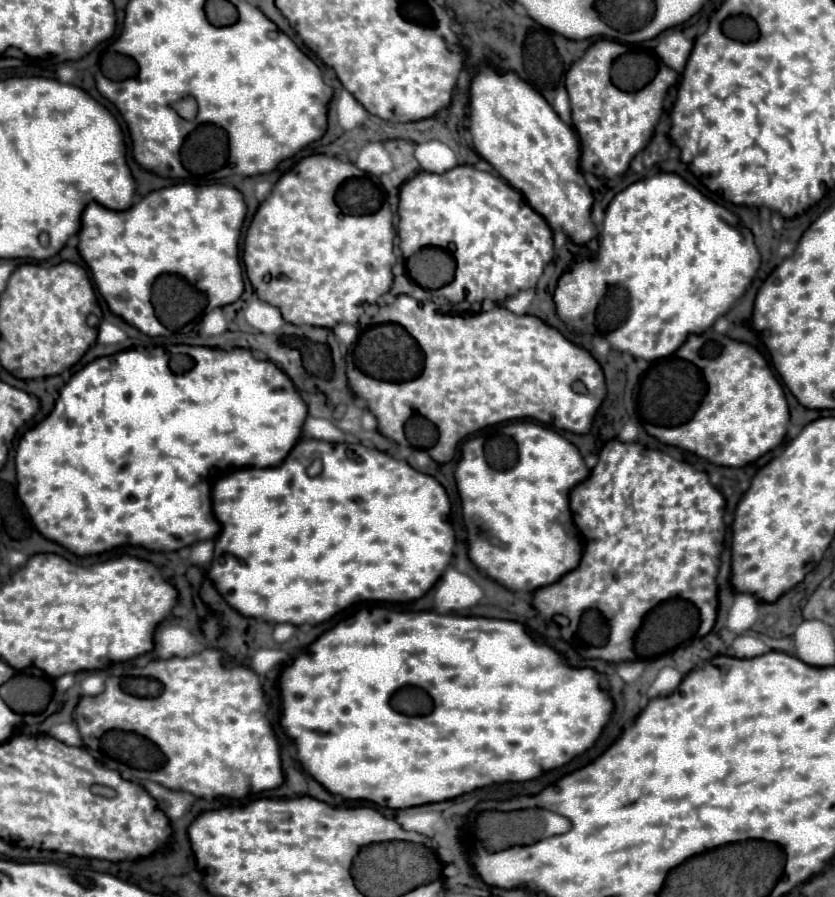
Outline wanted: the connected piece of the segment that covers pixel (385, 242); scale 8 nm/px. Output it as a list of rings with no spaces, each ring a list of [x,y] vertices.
[[[325,154],[307,156],[295,166],[295,170],[285,172],[277,180],[271,194],[255,212],[243,246],[247,278],[263,302],[281,310],[285,322],[321,328],[333,328],[337,324],[333,332],[342,343],[335,344],[345,360],[347,346],[355,342],[359,332],[353,324],[357,324],[365,306],[375,304],[377,296],[389,292],[393,282],[391,266],[397,258],[393,254],[391,220],[393,214],[377,178],[365,174],[351,162],[341,162],[339,158],[329,158]]]

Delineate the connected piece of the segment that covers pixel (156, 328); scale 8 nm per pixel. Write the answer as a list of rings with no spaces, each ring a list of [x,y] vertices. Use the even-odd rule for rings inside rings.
[[[187,182],[173,184],[169,188],[149,192],[141,202],[123,212],[111,212],[101,204],[91,202],[81,216],[77,250],[85,260],[85,264],[89,266],[95,286],[113,314],[121,316],[127,324],[135,326],[147,336],[168,336],[169,330],[179,330],[181,326],[197,318],[203,312],[203,308],[205,312],[209,312],[213,308],[233,304],[243,294],[243,274],[239,264],[239,234],[245,220],[245,212],[247,206],[243,194],[235,188],[221,184],[203,184],[203,186]],[[165,272],[181,272],[181,276],[189,284],[179,276],[159,276]]]

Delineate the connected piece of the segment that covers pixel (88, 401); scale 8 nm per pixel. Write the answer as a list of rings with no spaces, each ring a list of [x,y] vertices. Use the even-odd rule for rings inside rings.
[[[179,344],[170,348],[169,352],[167,348],[165,350],[163,348],[133,348],[133,350],[117,352],[113,356],[103,356],[103,358],[89,362],[83,370],[71,376],[71,380],[61,388],[51,414],[41,424],[37,424],[35,428],[23,434],[15,452],[17,494],[23,506],[27,508],[29,518],[39,530],[39,534],[51,542],[61,544],[63,548],[67,548],[69,552],[77,556],[101,554],[101,552],[109,552],[121,546],[141,546],[153,552],[181,550],[195,542],[211,540],[219,534],[219,522],[215,520],[215,514],[211,508],[211,484],[215,482],[215,478],[225,476],[227,472],[235,468],[267,468],[267,466],[281,464],[287,452],[297,442],[305,416],[307,416],[307,406],[299,398],[297,390],[293,388],[293,382],[283,374],[283,370],[279,370],[273,362],[255,360],[251,352],[245,348],[235,348],[235,350],[225,352],[225,350]],[[176,353],[195,356],[195,364],[189,372],[181,372],[181,374],[173,372],[169,354]]]

